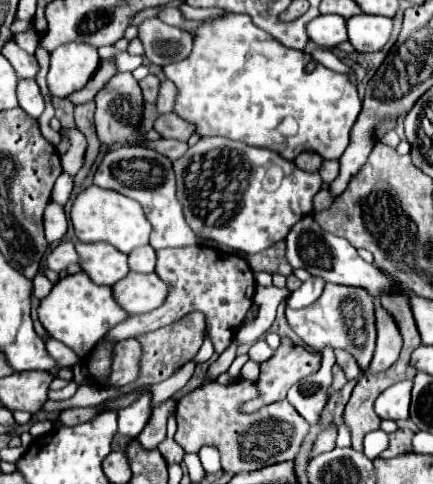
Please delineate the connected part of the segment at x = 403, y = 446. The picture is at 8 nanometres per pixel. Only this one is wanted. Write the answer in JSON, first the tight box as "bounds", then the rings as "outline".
{"bounds":[379,429,413,457],"outline":[[[399,429],[399,431],[391,433],[389,447],[379,457],[395,457],[395,455],[411,451],[411,437],[413,437],[413,431],[409,431],[409,429]]]}

